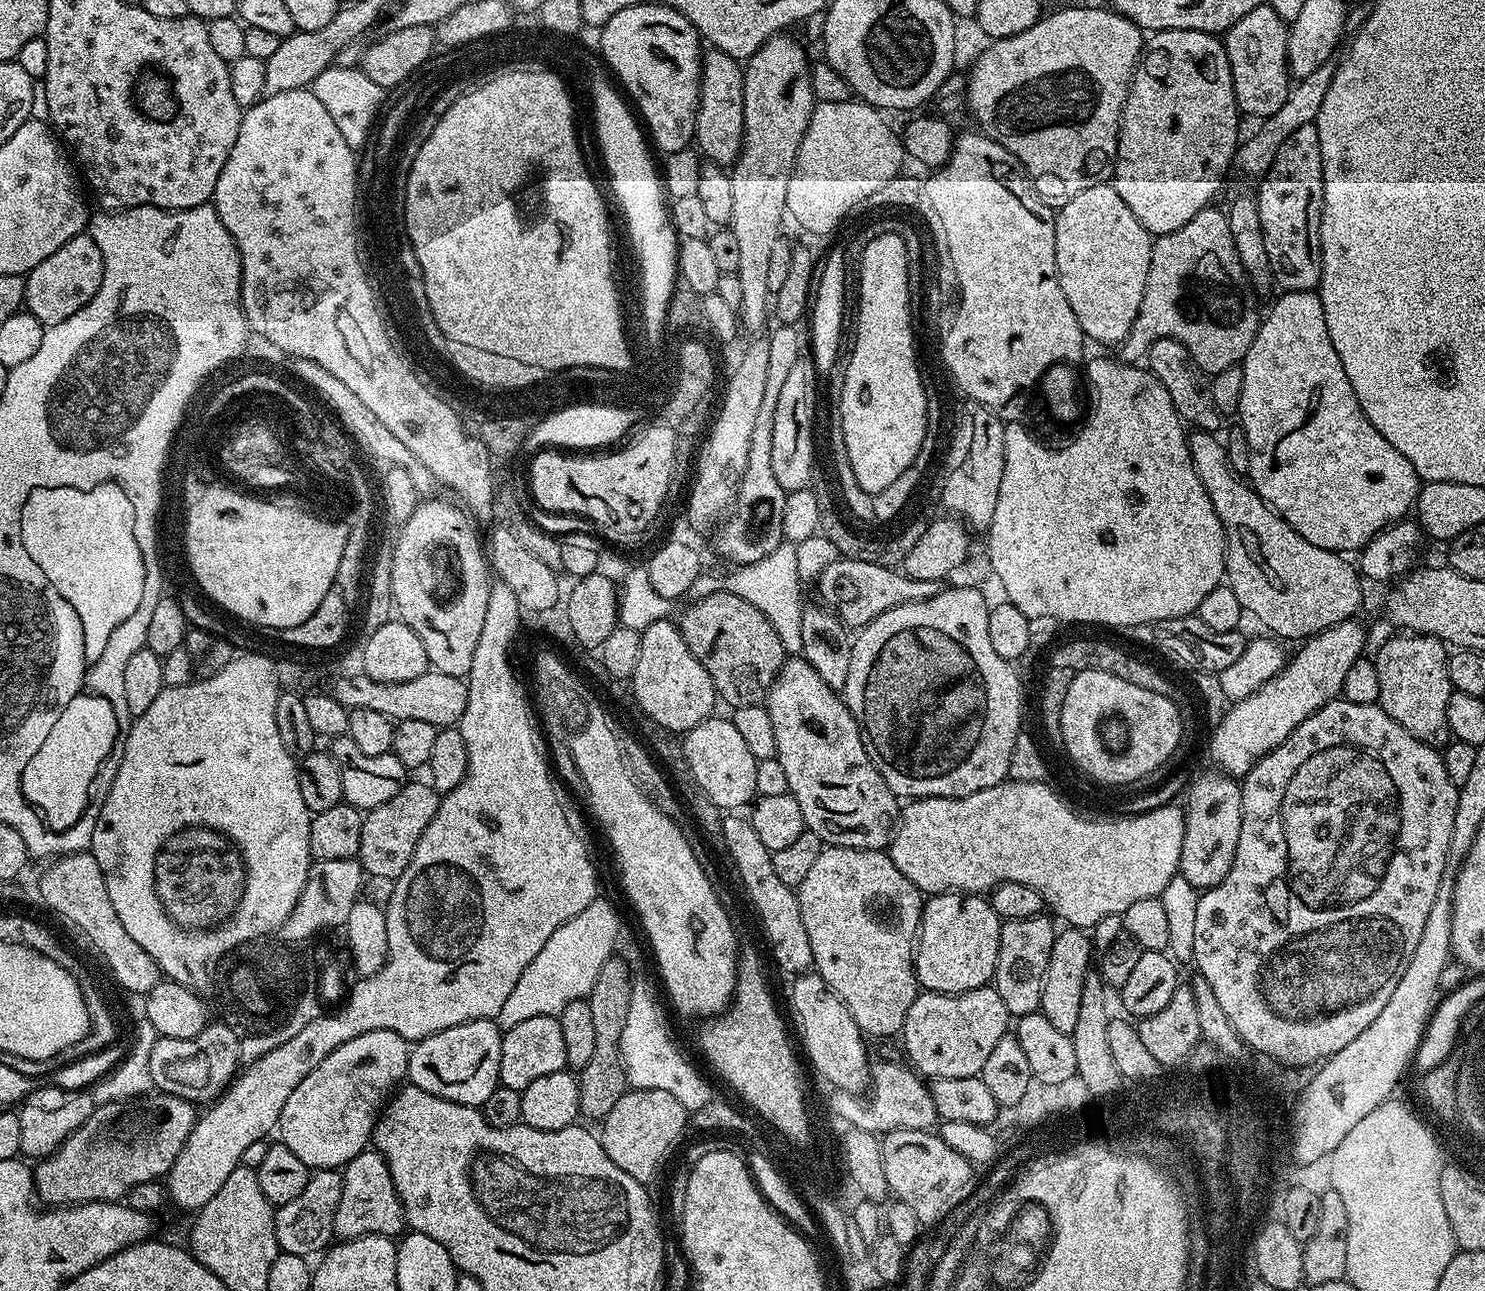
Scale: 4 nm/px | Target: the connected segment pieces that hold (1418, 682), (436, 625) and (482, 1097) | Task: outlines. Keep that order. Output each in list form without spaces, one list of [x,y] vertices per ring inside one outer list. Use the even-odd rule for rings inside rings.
[[[1396,634],[1374,653],[1380,687],[1379,705],[1390,718],[1397,720],[1414,738],[1433,746],[1448,743],[1446,702],[1454,691],[1448,677],[1449,649],[1437,636]]]
[[[440,500],[417,503],[414,514],[410,514],[410,518],[399,529],[400,537],[394,542],[395,587],[392,590],[392,599],[399,619],[403,620],[406,626],[410,626],[410,630],[414,630],[418,638],[422,638],[429,665],[442,674],[464,678],[468,675],[470,664],[474,662],[474,650],[478,647],[482,622],[486,618],[490,565],[482,547],[481,537],[479,540],[472,529],[473,521],[457,508],[452,504],[443,504]]]
[[[495,1019],[471,1020],[458,1026],[450,1026],[446,1030],[438,1030],[425,1040],[415,1041],[408,1053],[407,1083],[418,1090],[426,1090],[426,1094],[434,1094],[438,1098],[446,1098],[450,1102],[482,1106],[494,1090],[501,1087],[500,1067],[502,1066],[502,1038],[504,1032]]]

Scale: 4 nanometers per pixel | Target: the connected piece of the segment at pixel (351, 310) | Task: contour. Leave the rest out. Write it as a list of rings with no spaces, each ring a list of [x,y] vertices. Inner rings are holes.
[[[308,88],[286,90],[282,94],[268,94],[254,107],[243,109],[238,126],[238,139],[234,141],[234,147],[230,150],[230,158],[226,158],[226,166],[222,166],[222,174],[218,174],[218,186],[214,186],[211,199],[222,226],[226,226],[240,255],[240,305],[244,307],[248,327],[255,335],[257,332],[262,339],[269,340],[278,351],[285,352],[286,355],[292,356],[291,358],[318,362],[322,370],[330,370],[334,378],[339,378],[350,390],[354,390],[354,394],[358,394],[358,399],[374,413],[374,418],[378,418],[382,426],[387,426],[401,440],[402,446],[406,446],[406,450],[410,450],[410,454],[414,454],[414,458],[418,458],[418,462],[422,462],[422,466],[430,470],[430,474],[439,485],[445,484],[450,491],[457,492],[464,499],[463,507],[477,521],[484,520],[494,510],[494,504],[488,499],[488,457],[478,446],[468,443],[464,432],[456,425],[456,419],[450,418],[448,410],[442,410],[442,402],[434,402],[436,392],[428,396],[424,388],[419,388],[416,381],[409,378],[408,371],[402,370],[403,365],[400,364],[396,352],[392,352],[392,348],[388,348],[388,340],[384,340],[384,328],[380,325],[380,316],[376,316],[376,308],[372,308],[368,284],[364,284],[364,276],[360,276],[360,264],[356,264],[356,256],[352,256],[352,207],[355,206],[358,197],[356,156],[357,153],[346,142],[346,138],[342,138],[334,118],[330,118],[326,106],[322,106],[322,102],[318,102],[318,98]]]

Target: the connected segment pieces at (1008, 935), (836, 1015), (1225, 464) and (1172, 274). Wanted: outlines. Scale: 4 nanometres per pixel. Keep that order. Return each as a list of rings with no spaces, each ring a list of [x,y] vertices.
[[[1041,914],[1034,918],[1006,920],[1000,925],[994,987],[998,990],[998,998],[1002,998],[1006,1005],[1009,1017],[1019,1018],[1040,1011],[1046,970],[1050,966],[1050,950],[1054,950],[1058,931],[1057,925],[1051,922],[1047,915]]]
[[[800,974],[795,977],[788,992],[788,1004],[796,1019],[796,1028],[804,1035],[804,1052],[808,1060],[829,1080],[835,1089],[860,1094],[870,1080],[870,1059],[866,1037],[858,1022],[846,1010],[843,1002],[828,989],[828,983],[815,974]]]
[[[1193,431],[1188,436],[1188,449],[1194,470],[1224,527],[1226,583],[1238,594],[1245,613],[1257,616],[1273,637],[1295,642],[1353,619],[1360,608],[1362,583],[1357,565],[1341,553],[1310,546],[1265,504],[1251,483],[1232,471],[1223,443],[1216,439],[1211,432]]]
[[[1216,206],[1203,208],[1186,226],[1153,239],[1142,306],[1118,351],[1125,361],[1140,362],[1154,342],[1170,338],[1190,350],[1205,374],[1230,370],[1243,361],[1260,329],[1262,308],[1260,312],[1256,299],[1230,234],[1227,215]]]

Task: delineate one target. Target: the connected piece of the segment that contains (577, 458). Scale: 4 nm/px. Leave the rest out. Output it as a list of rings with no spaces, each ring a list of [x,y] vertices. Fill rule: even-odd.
[[[653,422],[647,427],[641,436],[633,435],[625,448],[604,450],[599,454],[569,454],[564,450],[537,451],[530,460],[531,499],[536,499],[548,512],[585,516],[608,536],[623,538],[647,528],[661,515],[660,507],[665,507],[671,474],[678,464],[678,433],[675,429],[658,426]]]

